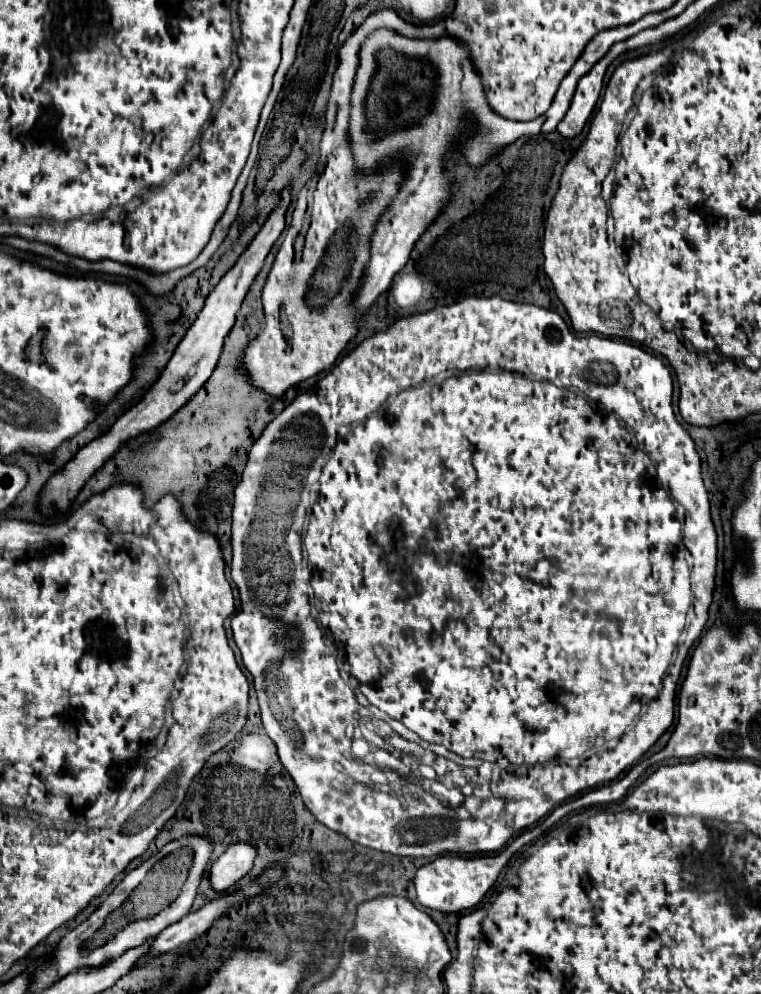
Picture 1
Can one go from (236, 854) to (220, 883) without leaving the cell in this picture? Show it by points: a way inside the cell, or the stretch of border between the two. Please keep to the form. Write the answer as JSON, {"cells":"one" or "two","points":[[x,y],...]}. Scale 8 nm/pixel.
{"cells":"one","points":[[229,869]]}

